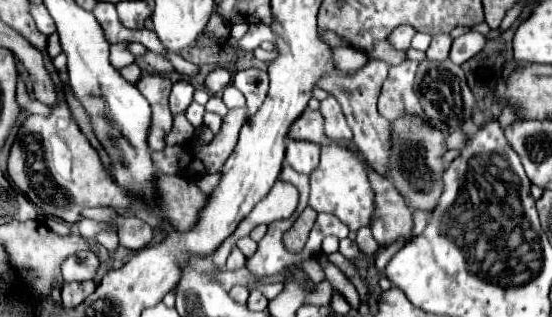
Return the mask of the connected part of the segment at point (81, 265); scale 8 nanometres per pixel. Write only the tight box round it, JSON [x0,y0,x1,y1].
[62,251,100,281]

